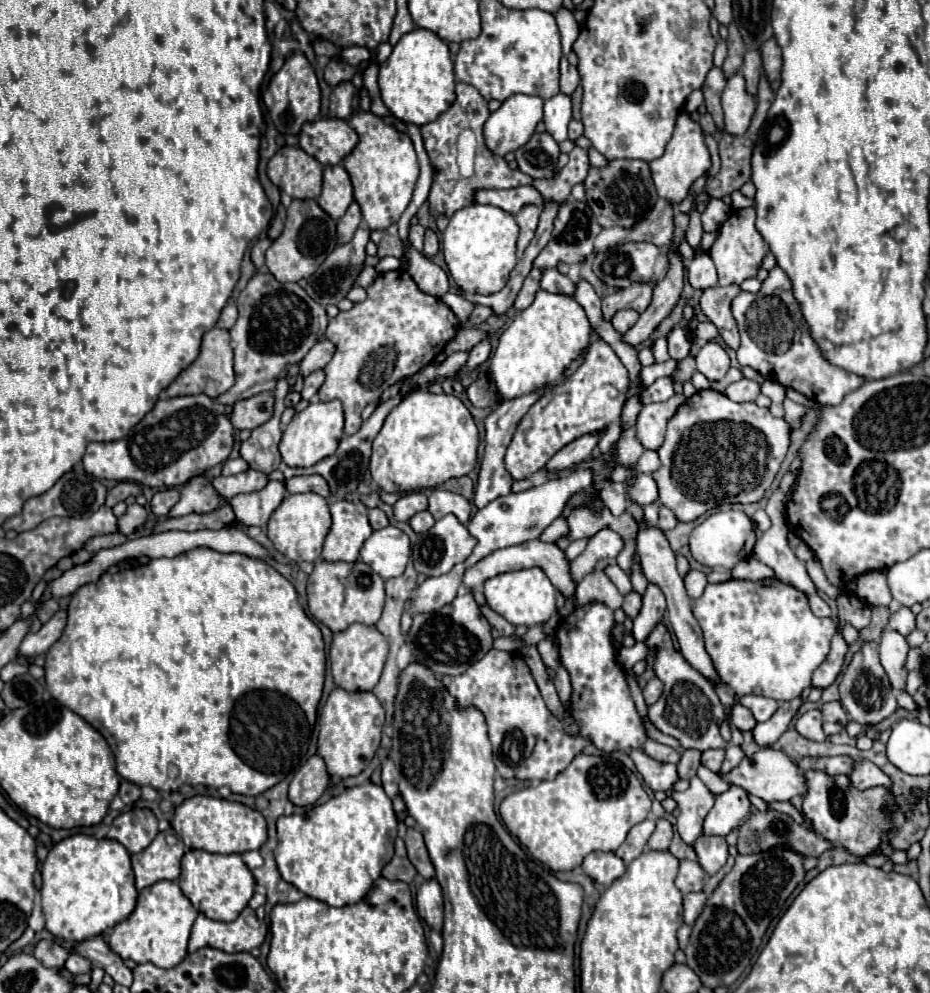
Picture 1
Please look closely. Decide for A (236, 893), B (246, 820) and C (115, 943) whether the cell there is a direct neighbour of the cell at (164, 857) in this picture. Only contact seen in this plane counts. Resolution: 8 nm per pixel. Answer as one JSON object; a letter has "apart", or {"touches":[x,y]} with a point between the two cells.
{"A":{"touches":[179,865]},"B":{"touches":[179,837]},"C":{"touches":[157,882]}}

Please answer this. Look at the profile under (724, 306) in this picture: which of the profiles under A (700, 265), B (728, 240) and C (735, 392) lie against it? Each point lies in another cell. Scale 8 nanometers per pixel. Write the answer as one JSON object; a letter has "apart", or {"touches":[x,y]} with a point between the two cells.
{"A":{"touches":[710,287]},"B":{"touches":[728,284]},"C":"apart"}

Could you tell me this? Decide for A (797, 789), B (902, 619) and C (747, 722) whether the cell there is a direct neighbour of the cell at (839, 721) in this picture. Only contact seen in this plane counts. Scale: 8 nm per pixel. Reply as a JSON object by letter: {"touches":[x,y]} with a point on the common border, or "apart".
{"A":"apart","B":"apart","C":"apart"}

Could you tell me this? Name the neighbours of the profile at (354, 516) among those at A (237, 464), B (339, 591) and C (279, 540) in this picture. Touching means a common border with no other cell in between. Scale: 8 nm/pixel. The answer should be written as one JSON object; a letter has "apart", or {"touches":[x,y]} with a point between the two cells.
{"A":"apart","B":{"touches":[339,560]},"C":{"touches":[328,531]}}

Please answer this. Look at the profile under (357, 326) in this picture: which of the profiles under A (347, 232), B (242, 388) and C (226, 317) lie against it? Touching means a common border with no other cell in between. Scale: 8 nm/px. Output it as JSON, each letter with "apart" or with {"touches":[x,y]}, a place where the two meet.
{"A":"apart","B":{"touches":[325,326]},"C":"apart"}

